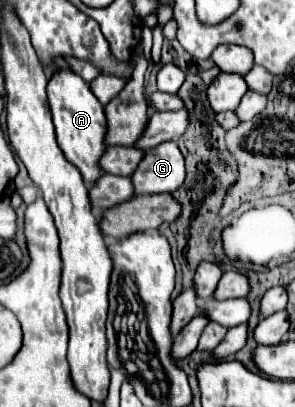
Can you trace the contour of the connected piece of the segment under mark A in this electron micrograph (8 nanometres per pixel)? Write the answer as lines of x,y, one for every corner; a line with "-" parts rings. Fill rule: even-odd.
56,69
54,75
48,81
48,105
52,111
54,127
58,145
62,147
66,159
78,167
84,181
92,185
98,177
102,177
102,169
98,167
98,159
102,157
106,145
104,145
104,133
106,133
106,115
104,107
96,99
96,95
90,91
90,85
74,71
70,69

